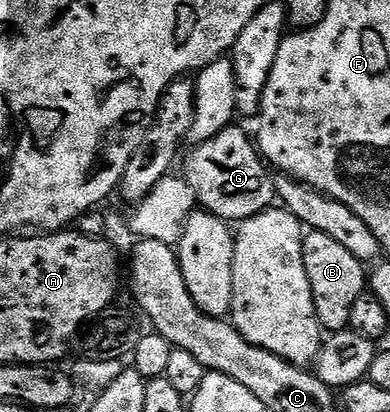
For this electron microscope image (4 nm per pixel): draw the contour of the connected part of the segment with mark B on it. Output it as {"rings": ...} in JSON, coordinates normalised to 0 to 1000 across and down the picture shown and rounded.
{"rings":[[[790,561],[782,568],[774,624],[785,643],[785,672],[795,672],[795,711],[823,796],[841,808],[885,801],[897,779],[897,760],[908,752],[908,731],[918,731],[918,721],[928,721],[938,711],[936,641],[923,638],[918,624],[908,624],[908,614],[892,612],[879,595],[867,595],[867,585],[856,585],[856,575],[836,575],[836,566],[813,561]]]}

